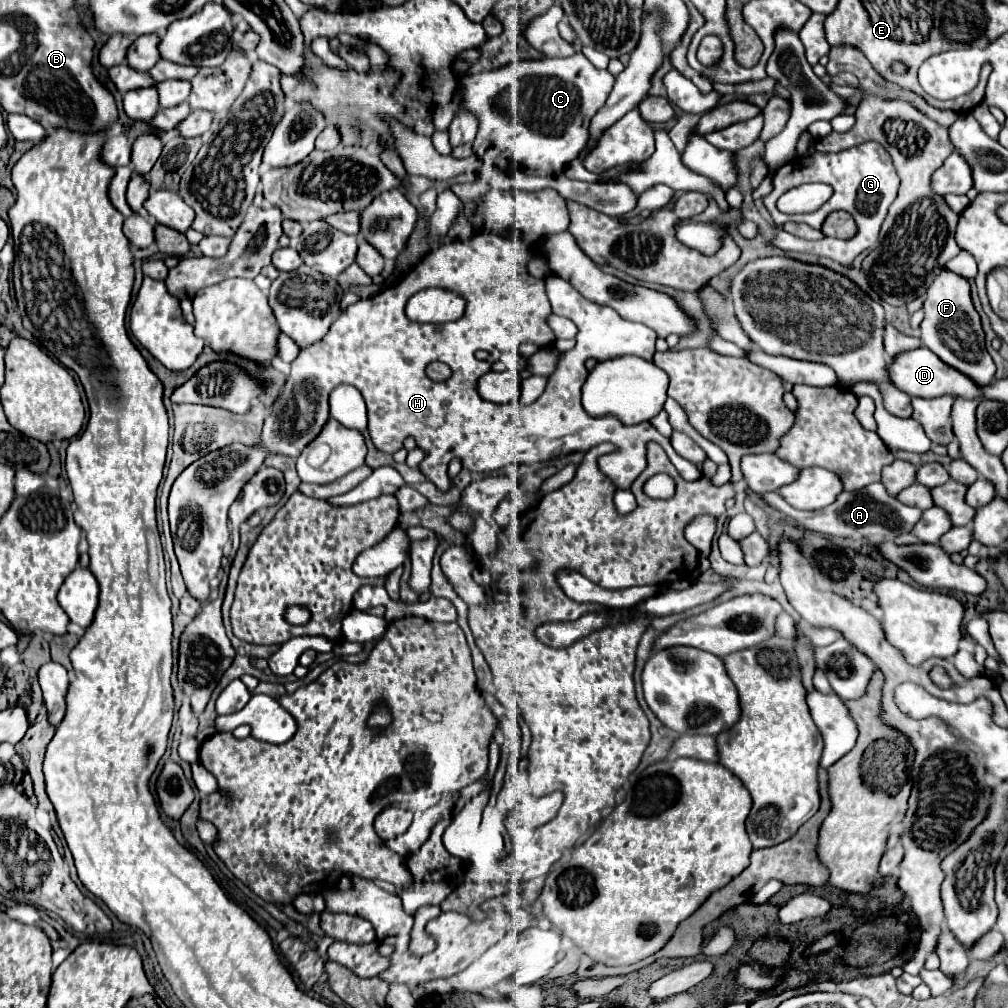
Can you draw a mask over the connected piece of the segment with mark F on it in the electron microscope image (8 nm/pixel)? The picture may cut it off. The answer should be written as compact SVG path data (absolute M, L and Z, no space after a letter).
M944 267L940 275L934 279L934 283L928 287L922 309L924 309L924 321L920 323L922 343L930 351L934 351L944 363L962 371L976 383L980 385L990 383L994 379L996 365L984 345L984 331L982 331L980 315L974 309L974 303L970 297L970 281Z

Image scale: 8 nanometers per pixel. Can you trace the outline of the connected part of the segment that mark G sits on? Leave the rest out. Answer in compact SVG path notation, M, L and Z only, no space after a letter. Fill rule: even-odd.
M862 143L858 147L852 147L852 149L846 149L846 151L840 151L840 153L832 153L832 155L820 155L820 153L810 153L806 157L800 157L797 155L797 159L790 161L780 167L774 175L774 189L770 195L764 197L764 205L766 209L770 211L772 219L776 225L782 225L786 221L802 221L802 223L808 223L810 227L814 229L820 229L826 215L836 211L836 209L842 209L842 211L848 211L856 225L858 225L858 231L852 239L820 239L820 241L802 241L782 229L776 229L776 235L774 239L770 241L770 245L782 249L782 251L794 251L794 253L812 253L816 257L828 257L836 263L840 263L842 267L850 269L854 259L864 251L868 249L880 235L880 227L884 223L884 217L886 217L886 211L888 207L892 205L892 201L896 199L896 193L898 193L898 185L900 185L900 179L896 175L896 169L892 165L892 159L890 155L884 151L884 147L880 147L878 143ZM821 182L830 183L834 187L834 195L830 197L830 201L826 201L818 211L814 213L804 214L786 214L778 211L776 207L776 201L780 195L786 193L789 189L796 187L796 185L802 185L802 183Z

